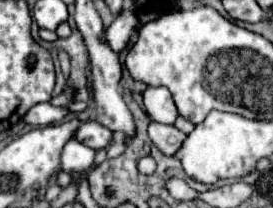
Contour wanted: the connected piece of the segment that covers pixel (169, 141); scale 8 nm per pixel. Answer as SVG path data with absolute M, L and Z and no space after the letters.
M157 121L149 123L149 137L159 147L159 151L163 155L177 153L177 149L181 147L181 143L187 139L187 135L181 133L177 127L163 125L163 123L157 123Z

